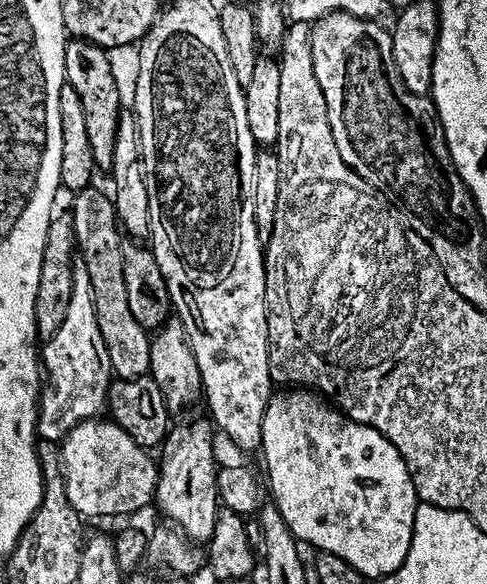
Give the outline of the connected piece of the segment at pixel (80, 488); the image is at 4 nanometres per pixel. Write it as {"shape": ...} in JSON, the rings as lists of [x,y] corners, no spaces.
{"shape":[[[93,419],[79,421],[73,429],[64,436],[60,445],[60,462],[64,468],[66,479],[66,499],[70,499],[70,507],[80,514],[81,518],[88,517],[120,517],[123,513],[136,513],[147,505],[153,504],[156,496],[156,475],[158,465],[155,460],[148,461],[149,454],[122,427],[118,427],[111,419]]]}

